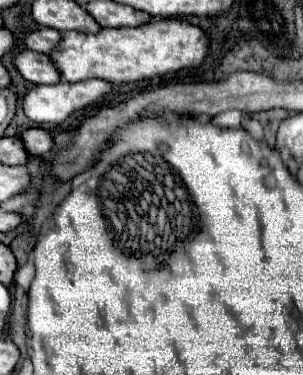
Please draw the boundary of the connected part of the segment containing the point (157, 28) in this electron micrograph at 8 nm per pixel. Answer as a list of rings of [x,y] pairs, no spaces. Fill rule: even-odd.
[[[157,19],[135,29],[101,29],[99,35],[65,31],[63,41],[51,59],[69,83],[85,79],[105,79],[111,83],[135,83],[163,77],[181,69],[197,69],[209,51],[209,37],[187,19]]]

